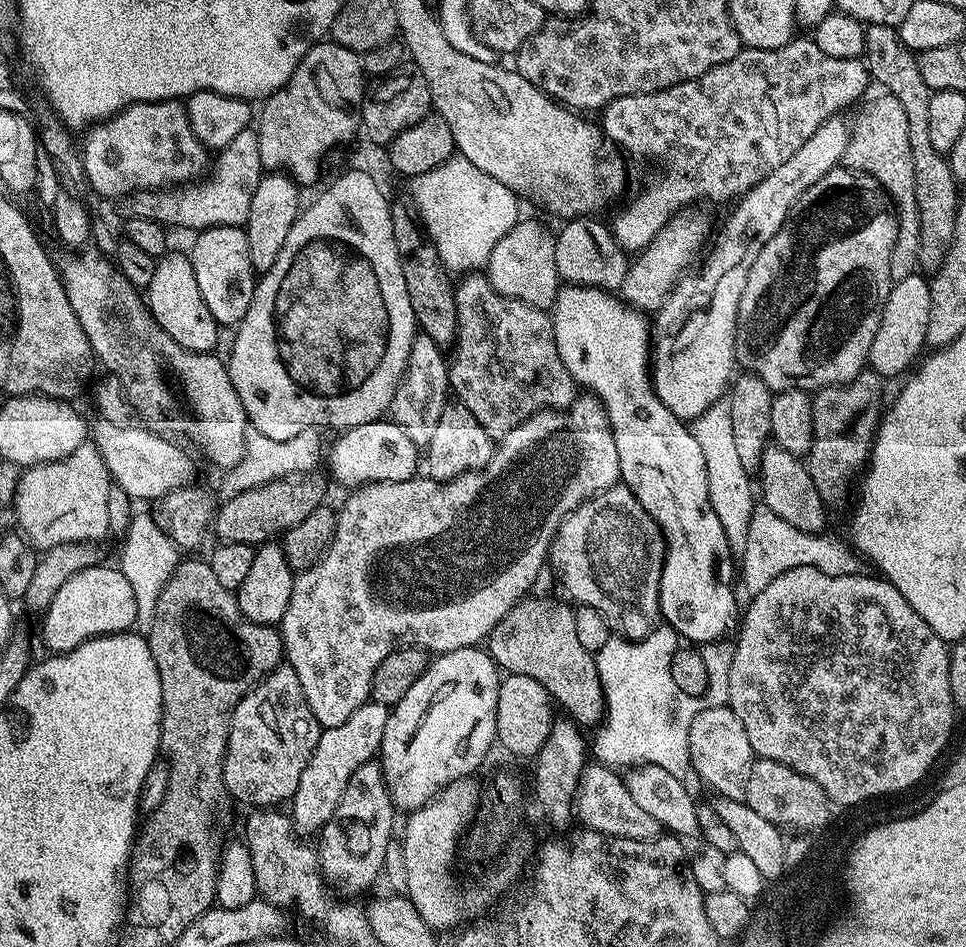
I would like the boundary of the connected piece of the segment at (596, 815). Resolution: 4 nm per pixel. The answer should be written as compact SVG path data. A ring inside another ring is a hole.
M588 762L580 776L580 784L574 797L574 816L581 820L585 829L618 838L638 838L649 840L661 835L662 829L650 814L645 812L630 798L630 790L624 784L624 776L617 769L607 768L599 762Z

